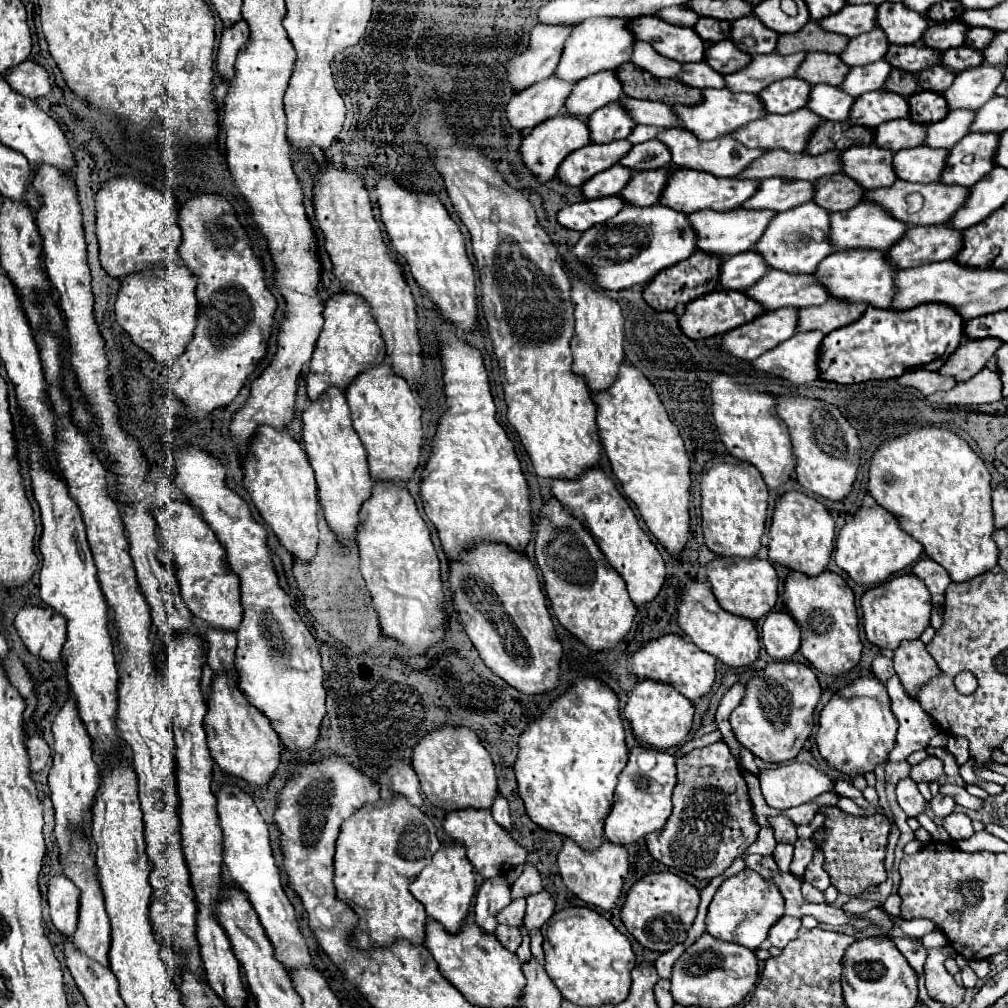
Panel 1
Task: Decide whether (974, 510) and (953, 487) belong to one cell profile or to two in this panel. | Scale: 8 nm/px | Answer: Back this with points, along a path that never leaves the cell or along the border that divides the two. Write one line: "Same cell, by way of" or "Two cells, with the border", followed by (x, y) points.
Same cell, by way of (966, 496)

